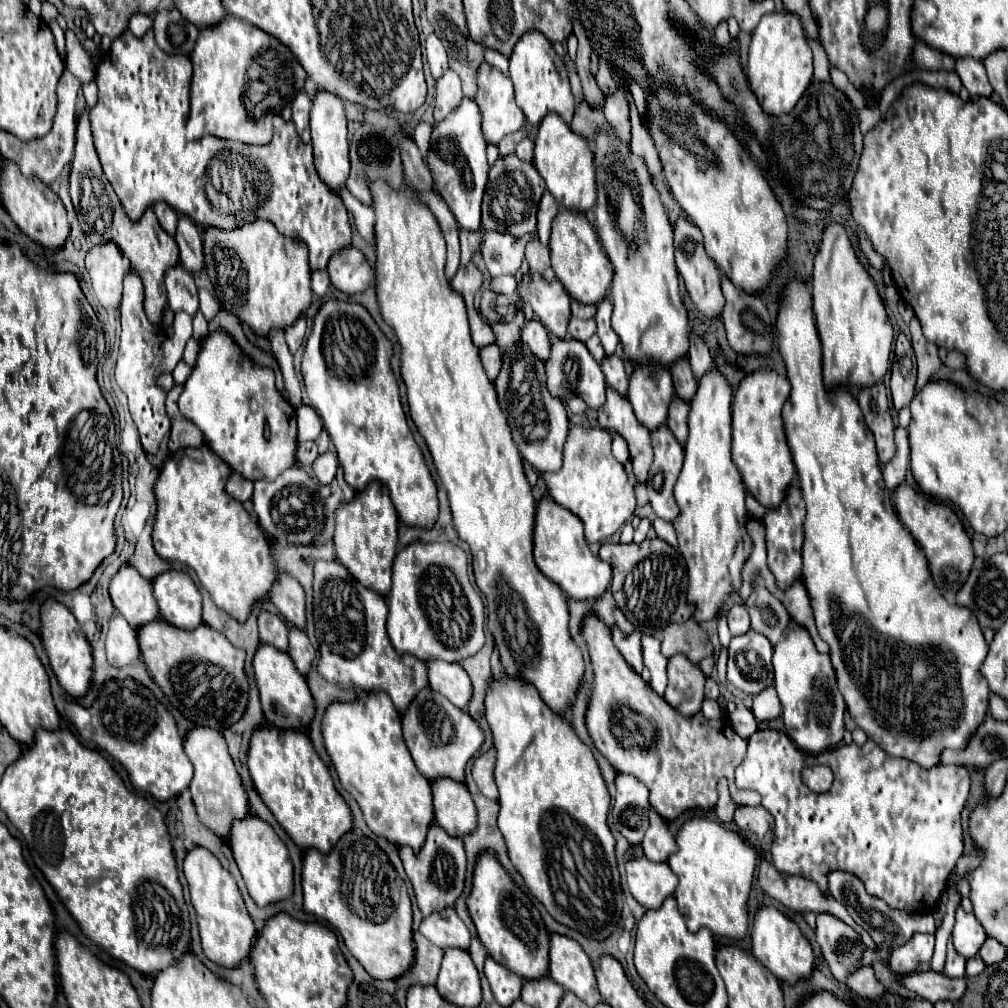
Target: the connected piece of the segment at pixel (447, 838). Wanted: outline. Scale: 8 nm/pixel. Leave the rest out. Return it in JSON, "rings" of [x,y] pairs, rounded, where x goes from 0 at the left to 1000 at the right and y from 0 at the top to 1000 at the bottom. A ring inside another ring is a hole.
{"rings":[[[434,818],[426,820],[424,832],[416,846],[410,846],[408,840],[396,840],[396,850],[400,854],[402,866],[410,878],[414,898],[420,906],[420,910],[426,910],[432,904],[438,904],[443,898],[449,898],[453,890],[459,886],[461,880],[461,844],[459,834],[455,830],[443,828]]]}

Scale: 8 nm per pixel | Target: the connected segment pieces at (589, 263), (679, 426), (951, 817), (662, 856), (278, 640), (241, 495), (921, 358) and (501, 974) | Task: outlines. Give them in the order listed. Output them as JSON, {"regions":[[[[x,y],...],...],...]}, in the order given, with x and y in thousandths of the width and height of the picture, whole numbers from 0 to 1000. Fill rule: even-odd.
{"regions":[[[[557,209],[553,211],[549,225],[547,225],[547,239],[545,239],[545,249],[547,249],[547,261],[553,277],[561,285],[561,289],[566,293],[566,297],[576,299],[580,303],[590,303],[594,301],[606,283],[606,261],[602,253],[598,251],[590,227],[584,223],[580,211],[570,211],[570,209]]],[[[668,392],[666,402],[664,402],[662,422],[666,424],[668,432],[674,436],[676,441],[682,438],[682,412],[684,412],[684,400],[674,396],[672,392]]],[[[753,723],[743,731],[741,751],[729,765],[729,779],[733,783],[751,785],[757,793],[757,801],[769,811],[767,858],[775,866],[809,874],[816,886],[820,886],[818,856],[826,856],[826,864],[832,862],[850,868],[858,876],[860,886],[876,892],[884,902],[926,906],[939,880],[941,866],[955,848],[953,805],[961,791],[963,769],[951,759],[928,759],[918,765],[906,755],[880,751],[866,733],[860,733],[856,741],[844,737],[807,749],[789,741],[777,725]],[[807,759],[822,759],[826,763],[828,773],[820,787],[807,787],[797,777],[797,763]]],[[[648,803],[644,807],[644,822],[636,838],[644,854],[662,854],[662,850],[670,846],[670,830],[662,822],[660,813],[654,811]]],[[[267,606],[257,608],[257,632],[259,638],[285,646],[285,620],[277,610],[271,610]]],[[[231,469],[231,473],[229,473],[227,479],[225,479],[225,489],[227,489],[229,493],[233,493],[235,497],[241,499],[241,497],[249,495],[249,491],[251,491],[251,479]]],[[[910,316],[904,320],[904,334],[906,334],[908,352],[910,352],[910,364],[912,364],[910,386],[914,386],[914,384],[918,384],[924,378],[926,370],[936,362],[936,358],[932,354],[932,346],[916,334],[914,322],[912,322]]],[[[483,949],[483,953],[481,953],[481,969],[483,969],[487,983],[489,983],[491,991],[495,993],[495,997],[505,999],[511,991],[515,991],[519,971],[515,967],[507,965],[503,959],[495,957],[487,949]]]]}

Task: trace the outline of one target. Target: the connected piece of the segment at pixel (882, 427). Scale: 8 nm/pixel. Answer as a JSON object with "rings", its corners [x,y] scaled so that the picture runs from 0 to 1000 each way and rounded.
{"rings":[[[868,380],[864,384],[856,384],[852,388],[852,402],[858,414],[860,424],[868,432],[870,439],[870,451],[872,457],[878,461],[884,457],[888,449],[888,439],[886,439],[886,416],[882,408],[882,398],[880,398],[880,386],[876,380]]]}

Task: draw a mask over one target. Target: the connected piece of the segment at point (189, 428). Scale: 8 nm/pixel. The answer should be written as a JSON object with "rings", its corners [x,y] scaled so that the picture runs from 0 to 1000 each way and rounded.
{"rings":[[[172,382],[172,386],[166,390],[166,410],[170,414],[170,438],[168,438],[168,447],[174,449],[178,445],[186,445],[186,443],[199,443],[201,441],[201,430],[197,428],[197,424],[189,418],[186,418],[176,404],[176,396],[178,396],[180,384]]]}

